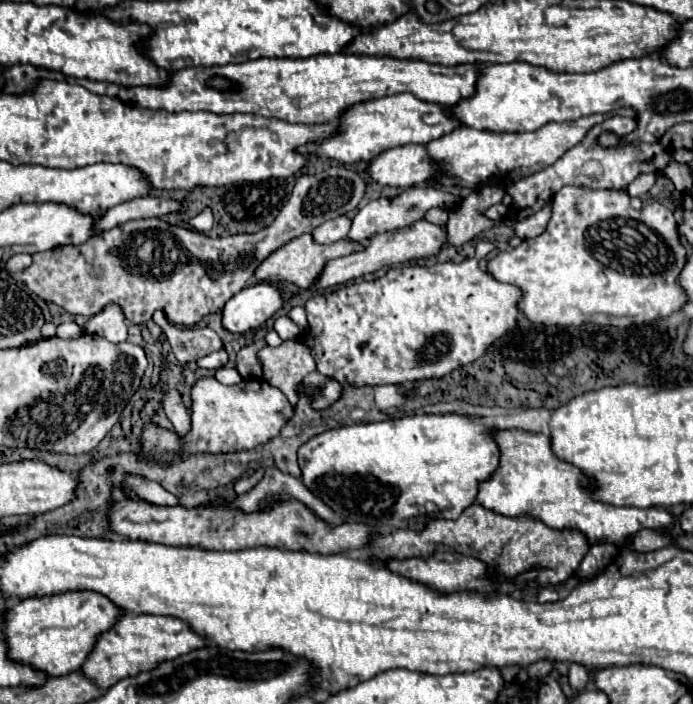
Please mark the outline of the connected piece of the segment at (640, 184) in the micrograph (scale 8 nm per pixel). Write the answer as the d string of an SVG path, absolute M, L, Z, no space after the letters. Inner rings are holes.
M640 174L630 186L628 186L628 194L630 196L642 196L646 194L656 182L656 176L654 174Z

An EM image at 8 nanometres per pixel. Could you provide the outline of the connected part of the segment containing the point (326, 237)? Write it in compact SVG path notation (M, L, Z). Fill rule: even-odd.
M338 216L338 218L328 220L328 222L320 224L318 228L314 228L312 238L316 244L332 244L332 242L346 238L348 230L350 230L350 218Z

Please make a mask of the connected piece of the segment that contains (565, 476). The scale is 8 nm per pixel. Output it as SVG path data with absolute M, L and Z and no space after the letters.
M510 428L500 430L496 434L496 442L502 452L500 468L488 482L480 484L480 492L476 498L478 504L496 514L510 518L530 514L554 530L580 530L590 546L594 546L596 542L622 546L624 538L636 536L644 528L664 534L672 532L674 528L674 516L664 508L616 508L612 504L594 500L594 482L580 468L572 466L570 462L560 462L560 458L552 454L550 432L542 434Z

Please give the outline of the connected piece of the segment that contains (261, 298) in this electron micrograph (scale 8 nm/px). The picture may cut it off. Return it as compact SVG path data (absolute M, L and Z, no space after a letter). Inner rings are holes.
M258 282L232 296L222 310L222 326L232 334L260 328L282 306L282 294L270 282Z

